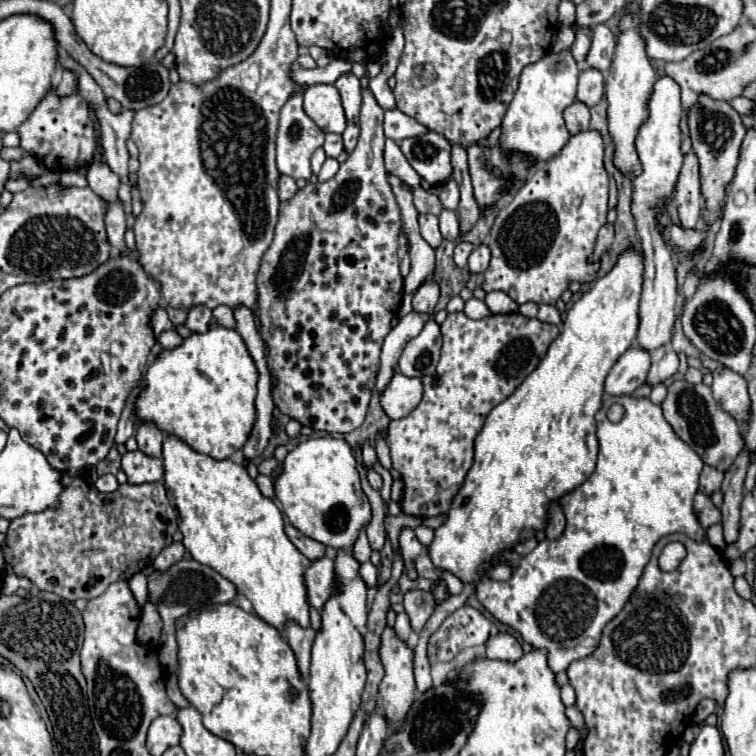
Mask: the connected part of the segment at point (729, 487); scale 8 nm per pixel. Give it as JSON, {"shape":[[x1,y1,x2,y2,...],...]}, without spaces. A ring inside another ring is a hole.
{"shape":[[745,444,745,448,735,458,735,462,725,472,725,480,721,486,721,492,723,492,723,506,721,506,723,520,721,520,721,524,725,528,725,542,727,544,735,542,735,538,737,538,735,528,739,524,739,506,743,500,743,480,745,480,747,468,749,468,749,456,751,456,751,450]]}

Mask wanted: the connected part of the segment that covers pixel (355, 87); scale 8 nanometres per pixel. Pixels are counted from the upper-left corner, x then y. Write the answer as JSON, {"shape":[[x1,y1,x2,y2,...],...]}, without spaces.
{"shape":[[349,72,349,74,341,76,335,82,335,88,341,94,347,122,357,124,359,122,359,110,361,110,361,84,359,84,359,78,353,72]]}

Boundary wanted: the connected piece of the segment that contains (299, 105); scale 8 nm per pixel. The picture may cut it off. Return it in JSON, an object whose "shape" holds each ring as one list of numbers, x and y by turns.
{"shape":[[301,86,301,90,281,108,279,134,277,134,277,168,283,176,291,176,295,180,311,178,309,160,311,160,313,152,323,146,323,132,303,110,303,92,305,92,305,86]]}

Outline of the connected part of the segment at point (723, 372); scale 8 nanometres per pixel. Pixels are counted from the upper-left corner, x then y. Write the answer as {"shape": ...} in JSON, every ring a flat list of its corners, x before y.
{"shape":[[719,366,713,372,711,388,713,388,713,398,717,400,717,404,723,410,727,410,733,418,737,418,739,422,749,418,751,400,747,394,747,380,741,374]]}

